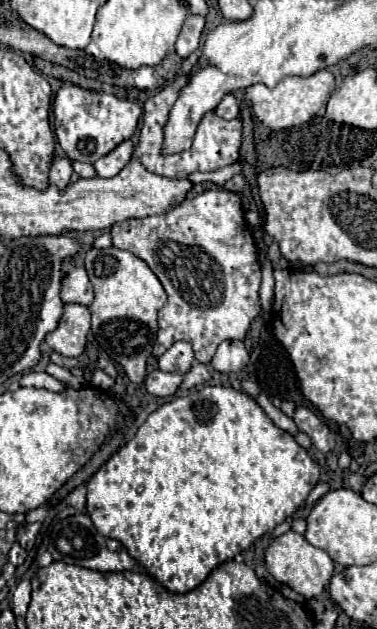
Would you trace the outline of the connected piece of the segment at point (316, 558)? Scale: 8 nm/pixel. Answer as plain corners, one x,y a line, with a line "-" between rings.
287,531
279,537
275,537
269,547
265,549
265,567
267,571
279,581
279,583
285,583
289,585
293,591
301,593
303,597
311,599
311,597
317,597
325,591
325,585
329,583
331,575
333,575
333,561
331,557
319,549
319,547
313,547
311,543
307,543
307,539
295,531

